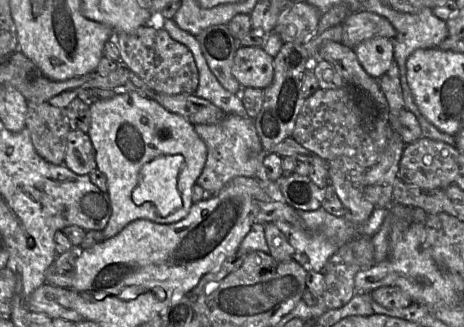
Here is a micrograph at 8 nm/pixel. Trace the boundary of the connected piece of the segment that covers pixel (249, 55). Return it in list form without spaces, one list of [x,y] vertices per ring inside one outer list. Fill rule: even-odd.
[[[240,46],[235,55],[232,74],[242,88],[267,88],[273,81],[273,57],[262,47]]]

